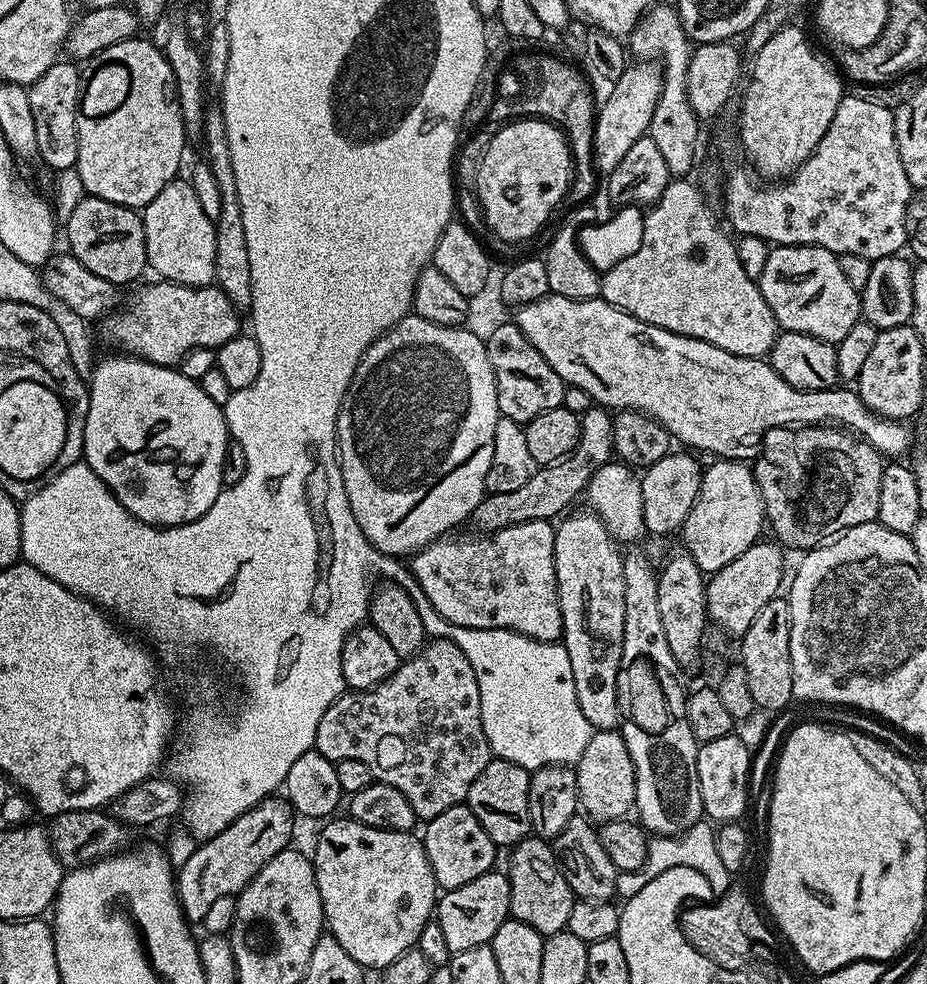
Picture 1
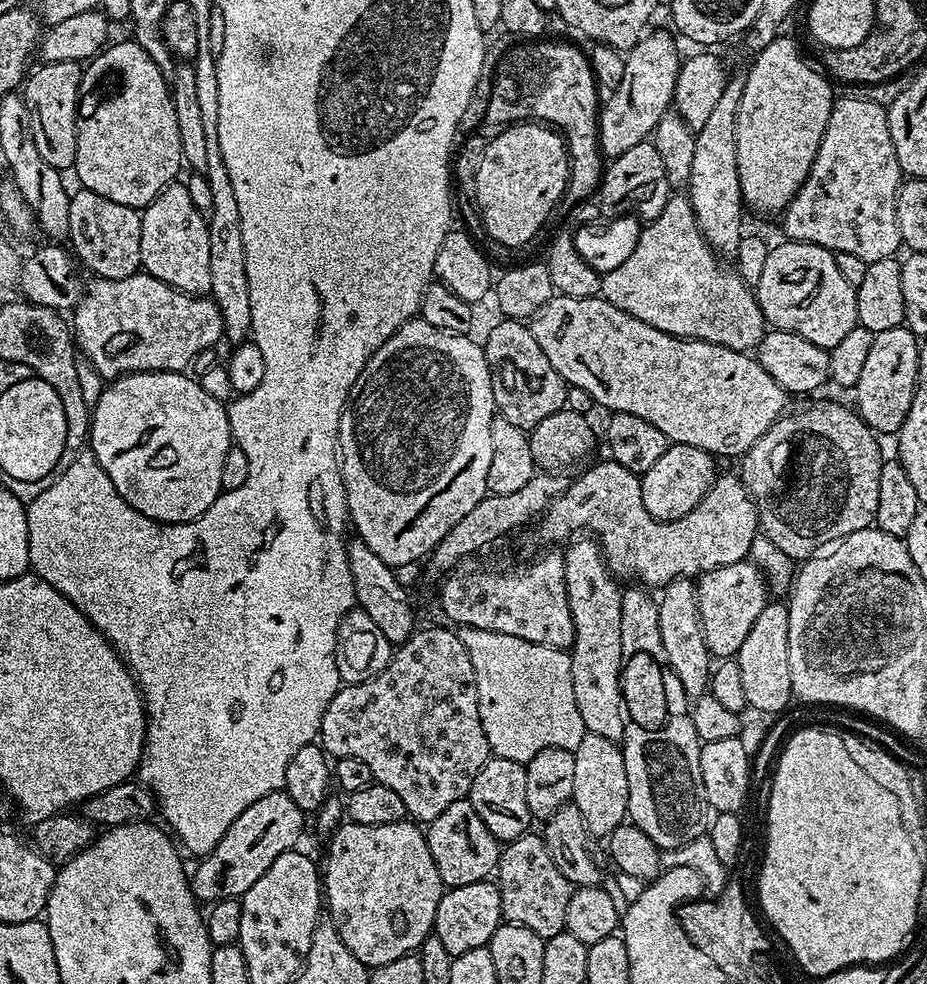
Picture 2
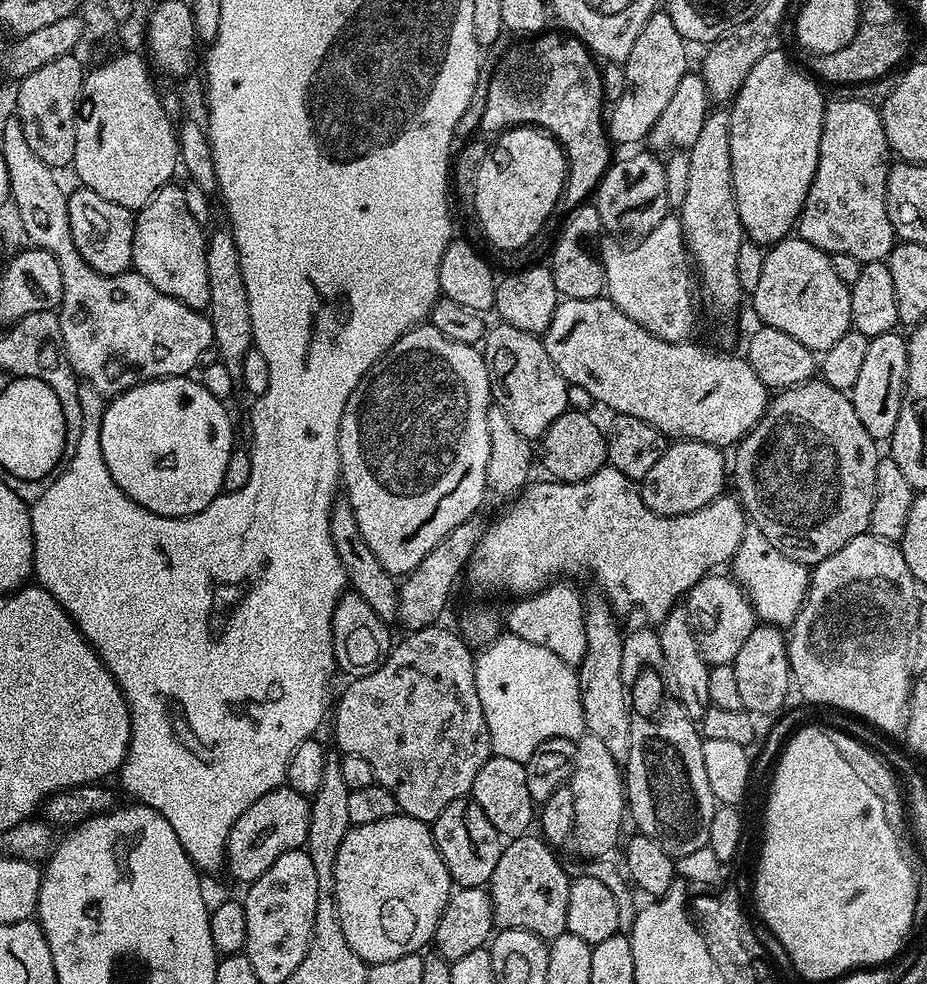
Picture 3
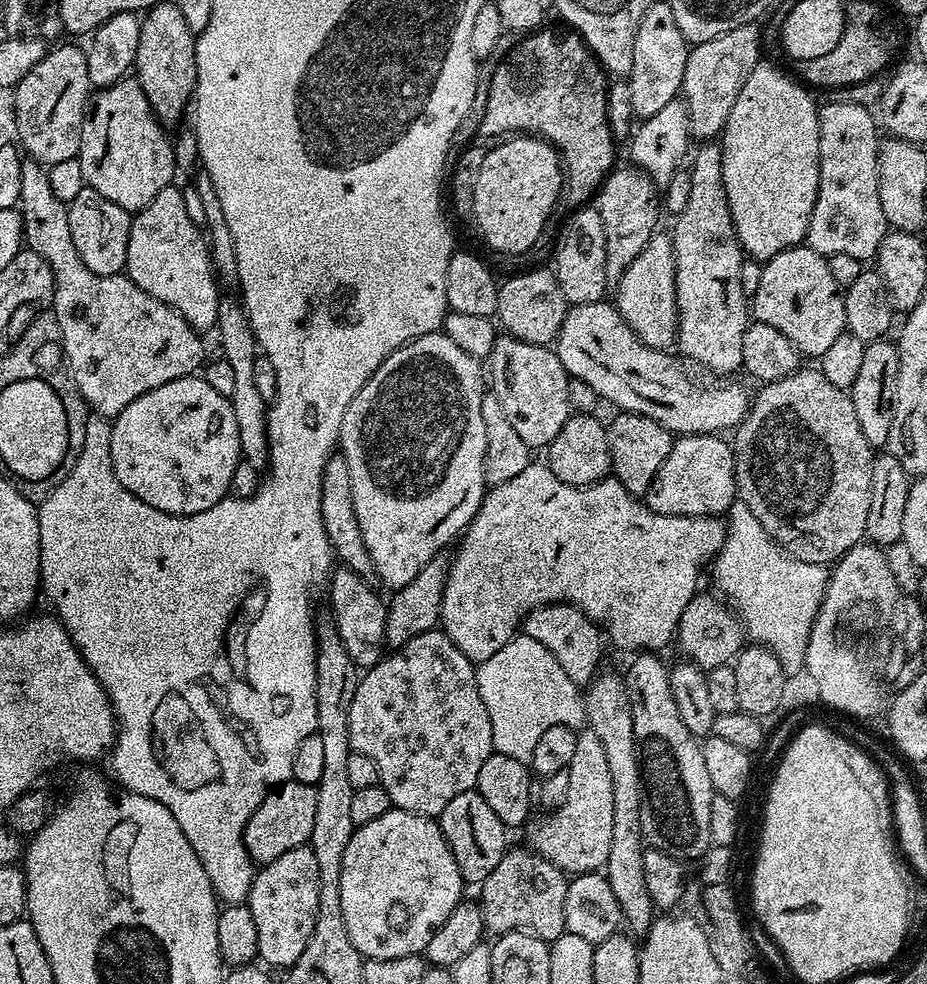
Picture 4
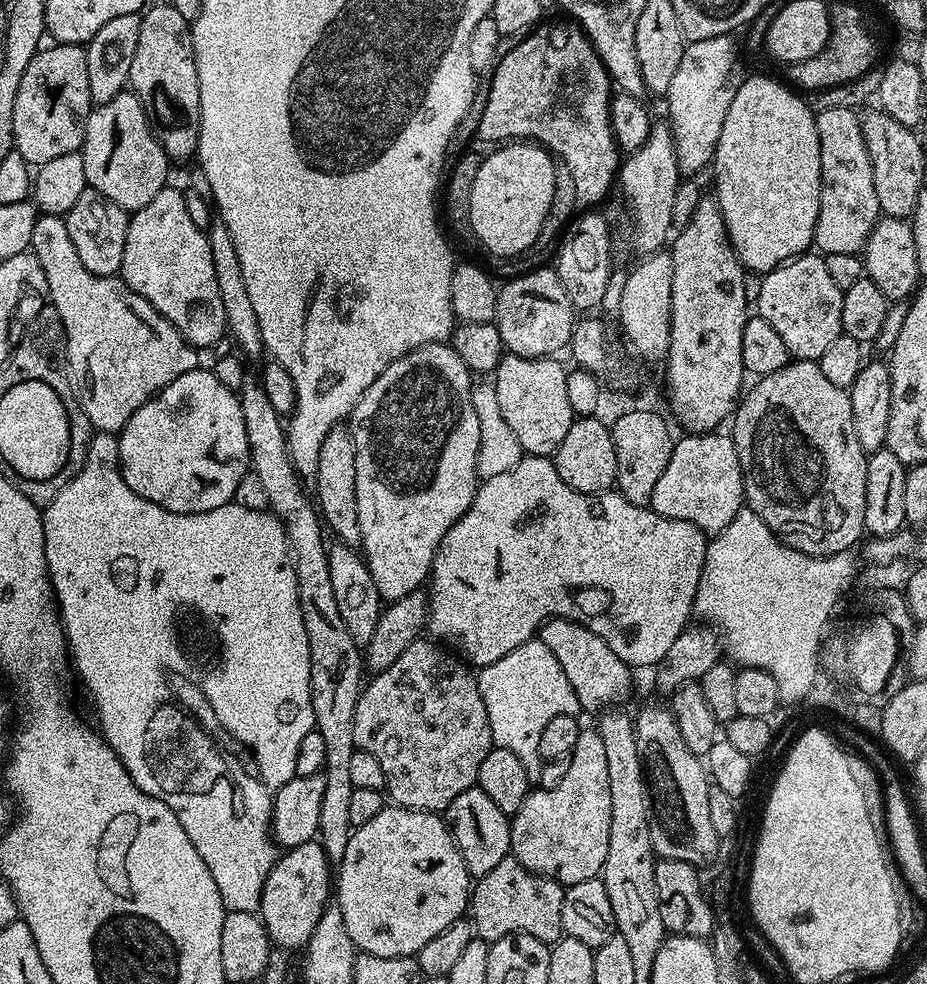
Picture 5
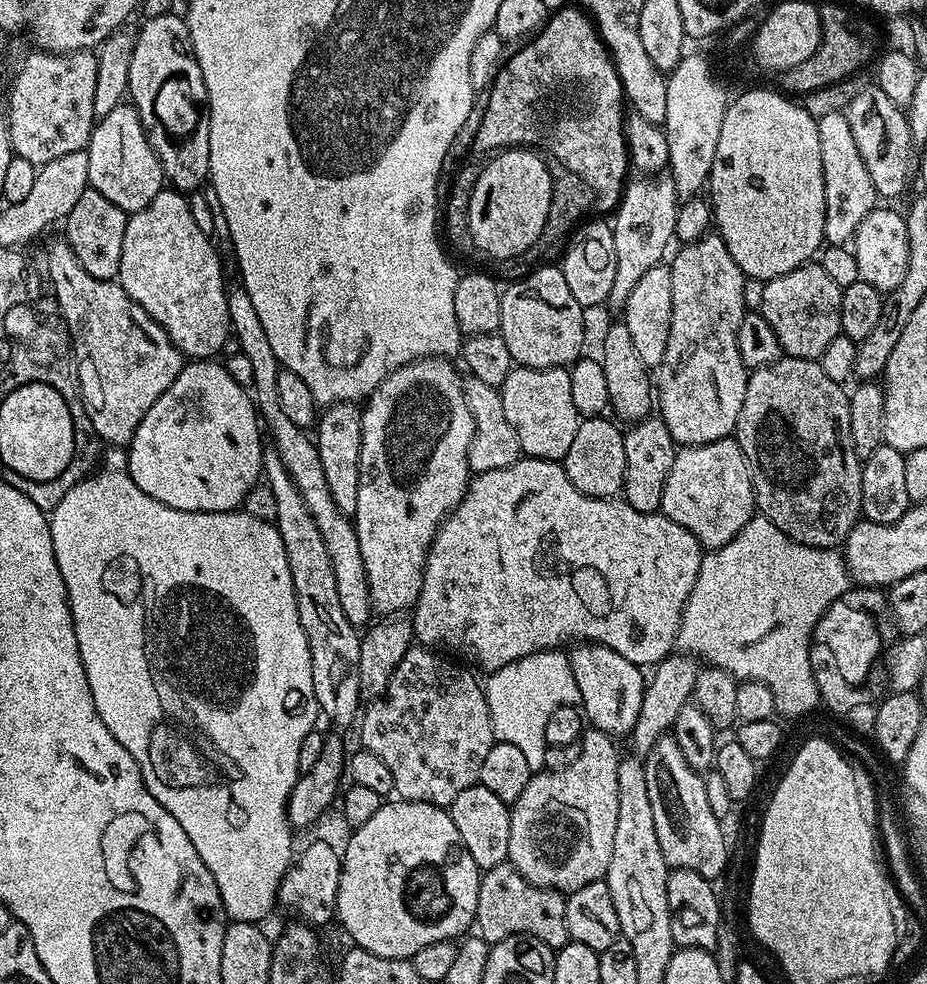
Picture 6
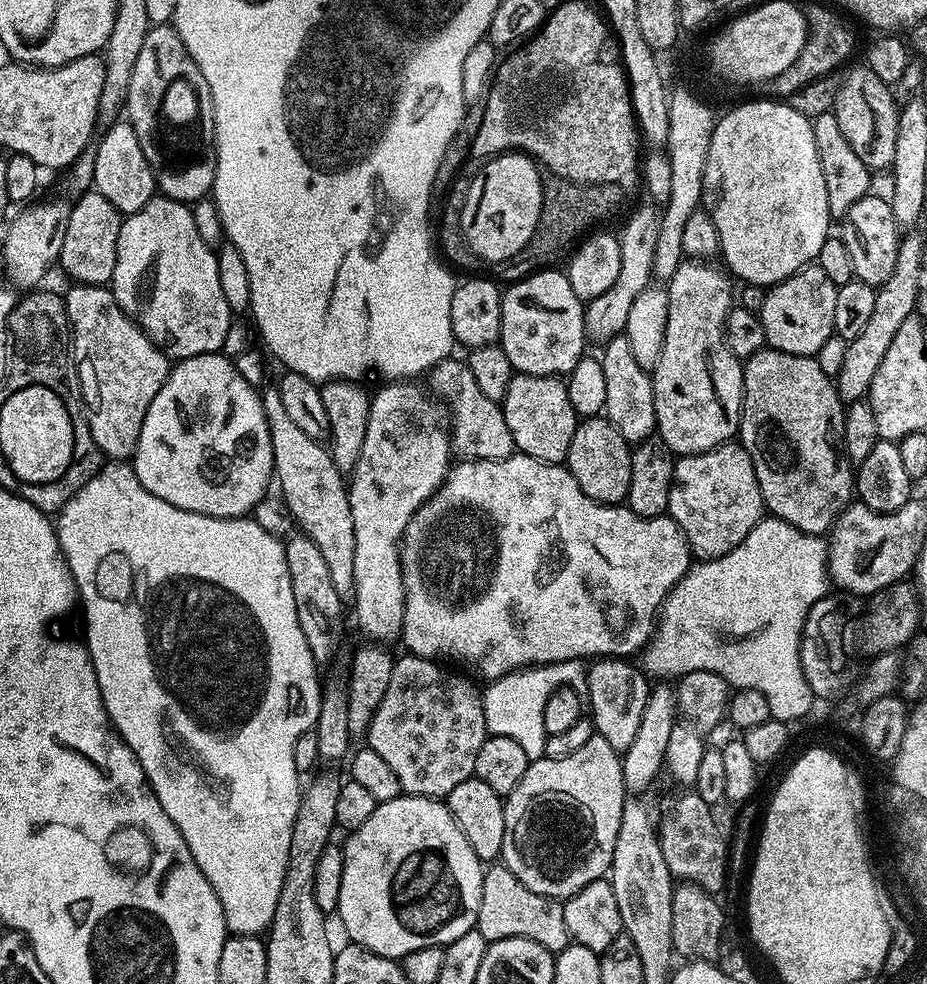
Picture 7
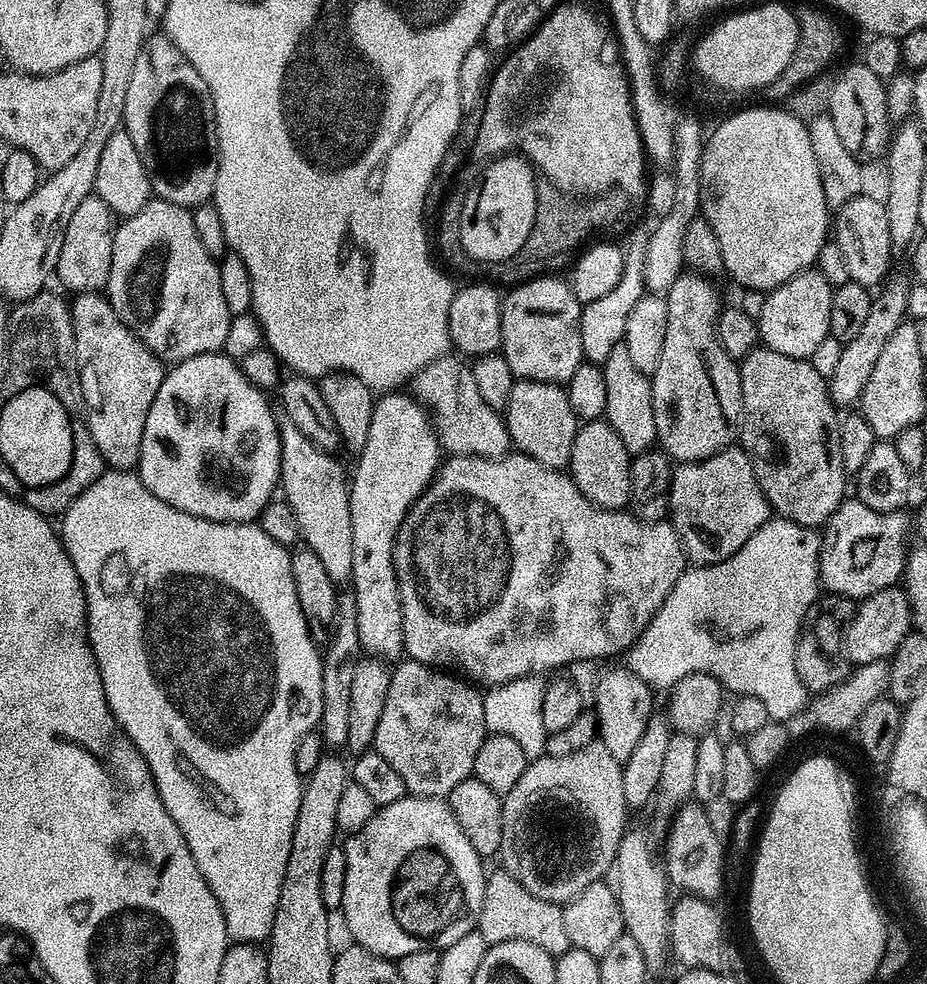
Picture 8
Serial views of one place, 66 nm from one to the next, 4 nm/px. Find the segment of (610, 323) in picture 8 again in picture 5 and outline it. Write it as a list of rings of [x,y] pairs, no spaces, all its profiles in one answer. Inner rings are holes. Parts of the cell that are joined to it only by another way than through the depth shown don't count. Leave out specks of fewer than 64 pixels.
[[[664,122],[653,123],[645,144],[631,153],[618,169],[618,188],[624,191],[632,207],[632,216],[636,219],[636,248],[640,254],[659,252],[669,243],[674,228],[674,194],[681,182],[682,173],[678,166],[671,127]]]

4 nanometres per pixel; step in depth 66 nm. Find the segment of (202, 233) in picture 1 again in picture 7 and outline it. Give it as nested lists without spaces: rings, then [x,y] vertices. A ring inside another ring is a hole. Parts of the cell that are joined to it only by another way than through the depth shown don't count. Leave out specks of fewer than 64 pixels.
[[[163,194],[153,195],[142,210],[129,212],[120,221],[118,250],[110,285],[120,309],[131,316],[164,355],[179,362],[198,354],[220,352],[226,342],[226,330],[234,322],[224,284],[220,281],[220,264],[213,245],[202,242],[198,226],[194,226],[191,207]]]

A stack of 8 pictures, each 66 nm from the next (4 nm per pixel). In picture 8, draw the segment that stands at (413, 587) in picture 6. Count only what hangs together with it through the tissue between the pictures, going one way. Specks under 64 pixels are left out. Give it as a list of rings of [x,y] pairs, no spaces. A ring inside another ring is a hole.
[[[397,390],[381,395],[376,400],[376,409],[372,415],[370,422],[370,434],[366,438],[366,446],[358,453],[360,460],[356,464],[356,473],[351,473],[350,487],[348,489],[348,501],[350,502],[350,526],[354,530],[354,566],[352,567],[352,579],[350,581],[350,591],[356,598],[358,606],[358,638],[360,639],[361,649],[369,657],[382,660],[385,662],[396,662],[405,655],[404,651],[404,619],[402,618],[402,602],[400,601],[400,591],[398,590],[398,578],[394,570],[394,558],[392,551],[396,545],[396,535],[402,526],[402,522],[406,518],[406,514],[412,509],[412,504],[424,493],[424,489],[432,483],[433,476],[436,475],[442,463],[442,449],[440,447],[440,439],[436,436],[436,429],[430,419],[429,413],[423,404],[411,395],[405,394],[403,391]]]

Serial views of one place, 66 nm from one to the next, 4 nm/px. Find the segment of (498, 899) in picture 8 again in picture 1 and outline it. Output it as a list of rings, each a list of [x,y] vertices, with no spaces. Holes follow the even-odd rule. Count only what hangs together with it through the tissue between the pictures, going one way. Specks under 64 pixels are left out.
[[[529,838],[521,840],[519,844],[511,849],[512,857],[508,860],[506,871],[510,882],[510,916],[513,920],[526,922],[534,930],[538,930],[540,935],[547,938],[556,932],[563,932],[568,927],[570,910],[577,902],[577,897],[572,895],[570,886],[560,869],[560,863],[556,860],[556,853],[553,845],[547,840],[539,838]]]

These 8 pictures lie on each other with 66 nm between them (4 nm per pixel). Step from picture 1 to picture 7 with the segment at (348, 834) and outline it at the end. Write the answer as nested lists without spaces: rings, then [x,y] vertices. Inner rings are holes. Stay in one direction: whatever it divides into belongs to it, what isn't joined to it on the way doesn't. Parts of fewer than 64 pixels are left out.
[[[401,794],[390,802],[377,804],[372,817],[363,826],[358,826],[358,830],[351,833],[347,839],[348,841],[342,844],[344,865],[342,866],[342,890],[338,917],[340,916],[341,922],[344,923],[344,928],[348,931],[347,939],[351,943],[360,944],[366,950],[379,956],[388,956],[391,960],[399,961],[414,950],[422,950],[422,946],[447,946],[450,942],[454,942],[454,938],[462,938],[462,934],[475,929],[478,906],[482,902],[482,882],[486,868],[478,858],[478,854],[470,850],[470,842],[466,842],[466,834],[462,834],[458,822],[454,822],[448,805],[443,799]]]

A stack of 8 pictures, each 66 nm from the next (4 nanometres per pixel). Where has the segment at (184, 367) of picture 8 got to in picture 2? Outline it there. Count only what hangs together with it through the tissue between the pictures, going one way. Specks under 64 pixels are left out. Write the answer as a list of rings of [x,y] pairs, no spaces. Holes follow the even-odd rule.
[[[131,372],[128,376],[118,376],[105,387],[104,393],[91,409],[90,451],[98,458],[98,466],[106,470],[110,482],[114,482],[114,490],[130,502],[138,514],[146,514],[146,518],[157,520],[160,524],[185,524],[201,516],[208,507],[220,497],[222,491],[222,462],[226,462],[226,454],[233,447],[232,431],[228,421],[227,407],[221,401],[210,398],[206,390],[202,390],[199,379],[184,372]]]

